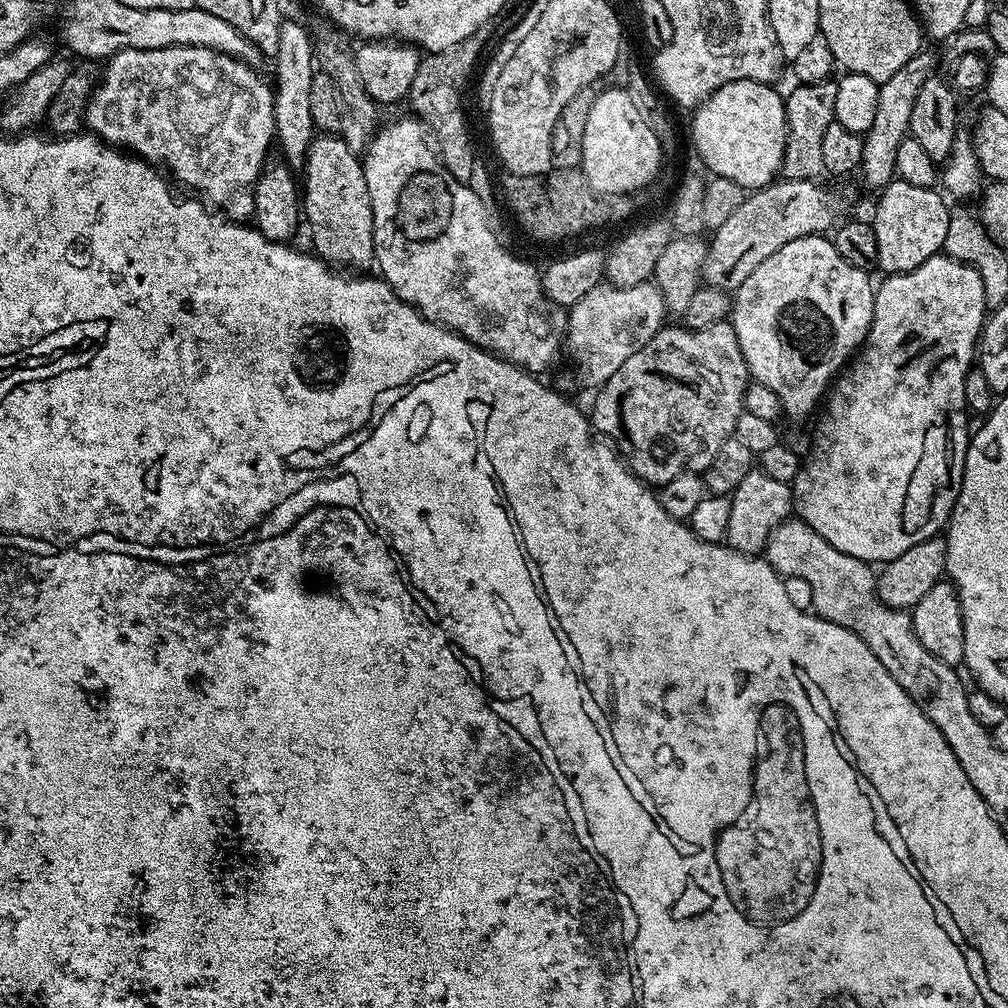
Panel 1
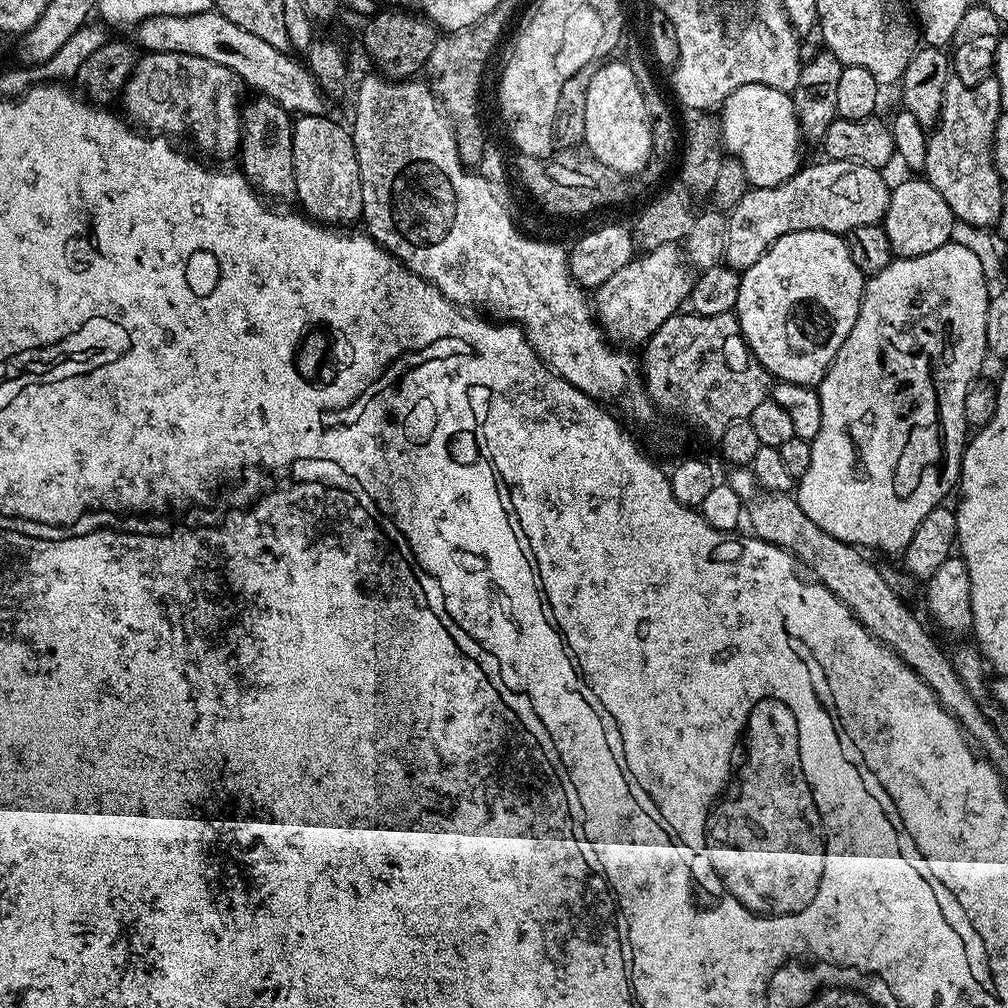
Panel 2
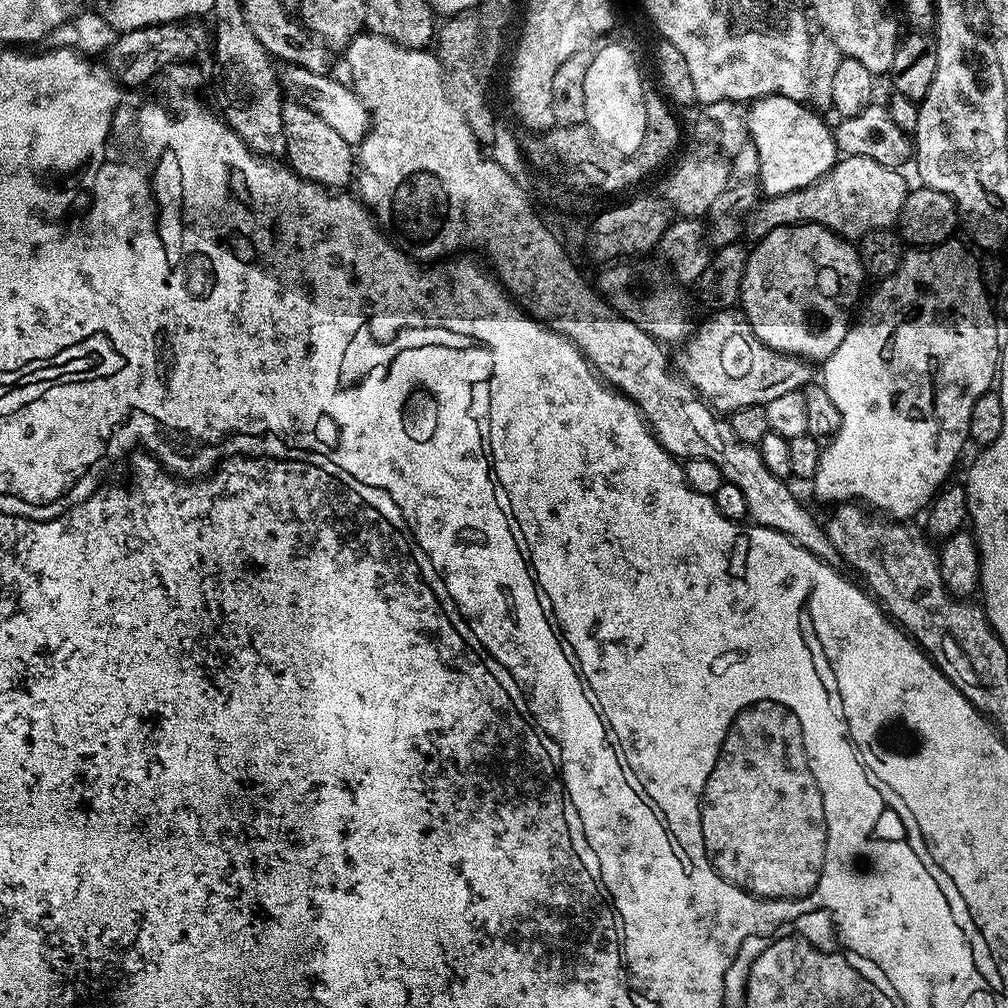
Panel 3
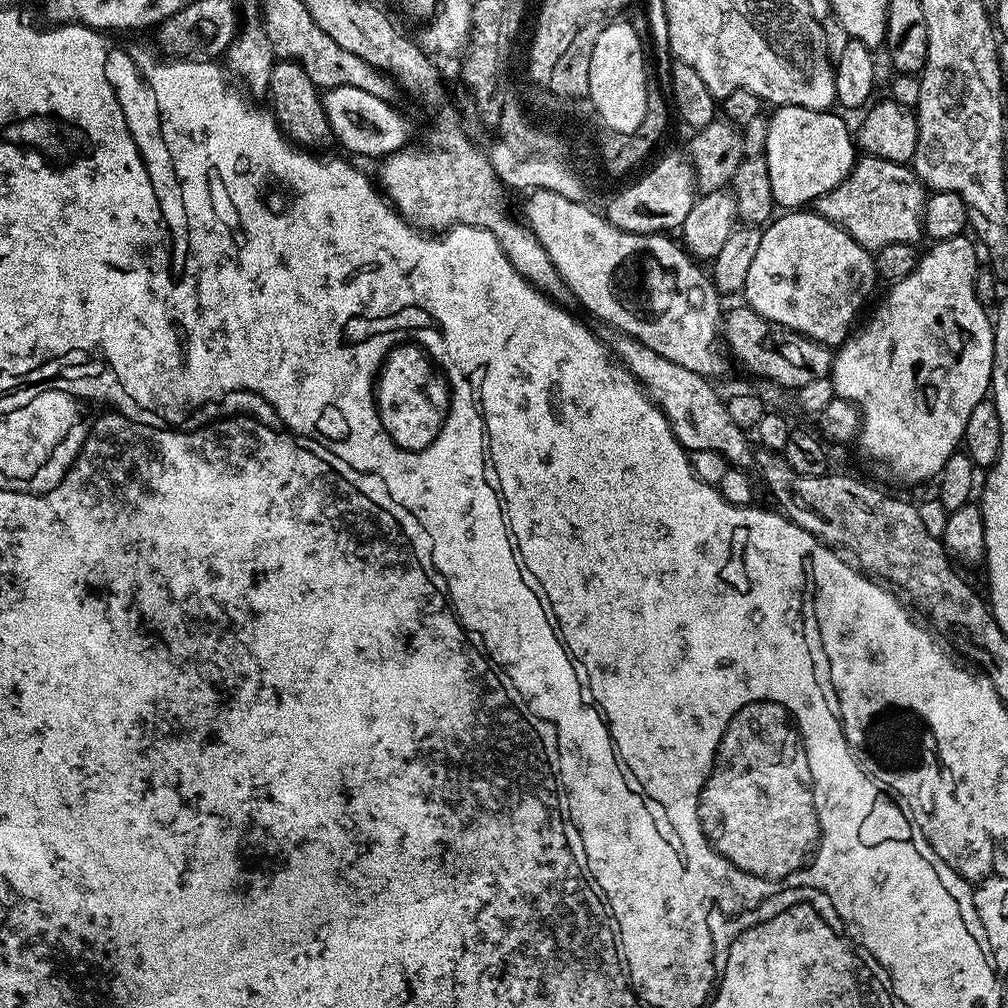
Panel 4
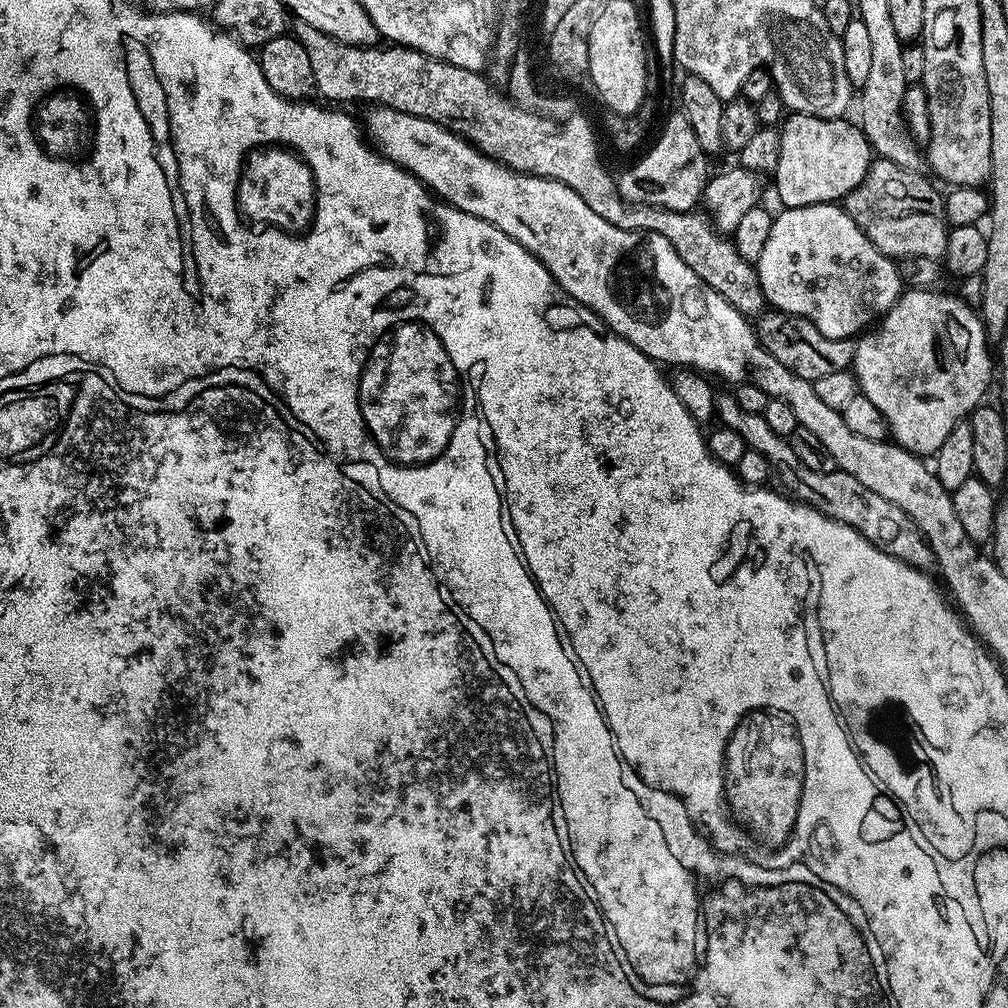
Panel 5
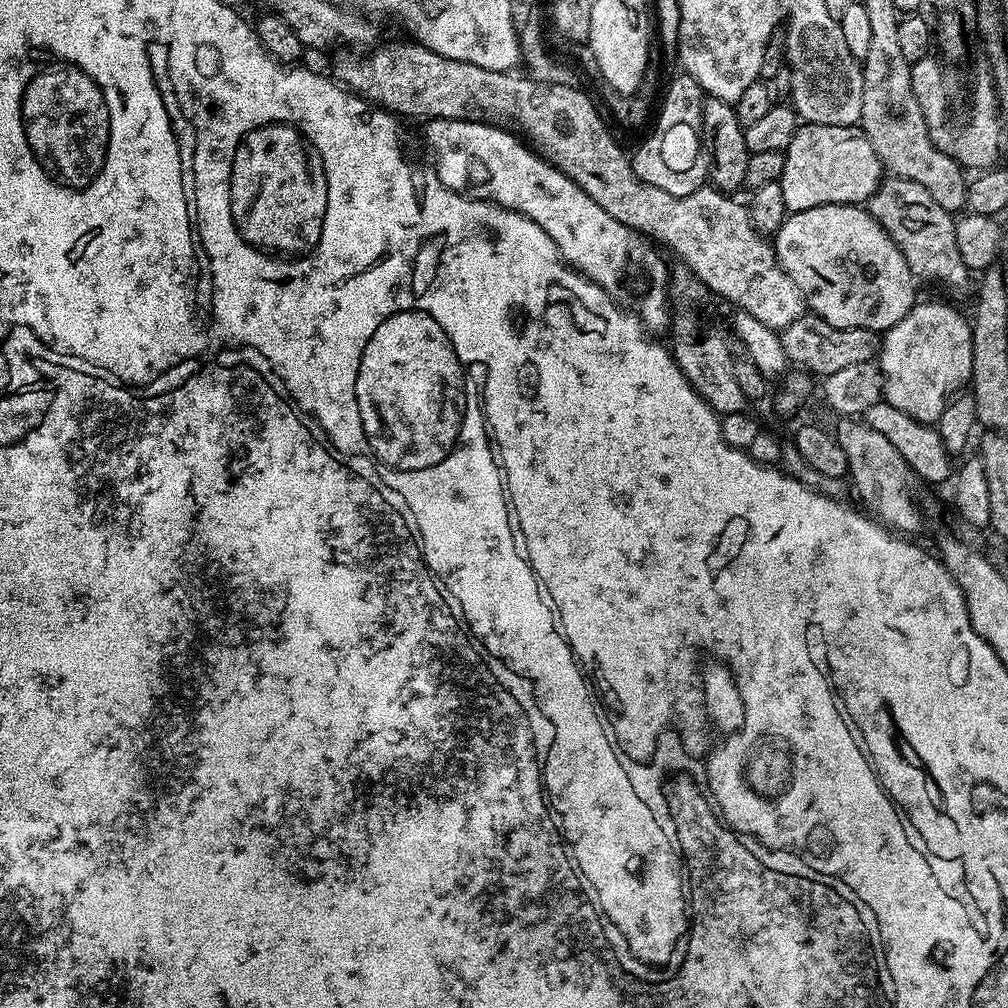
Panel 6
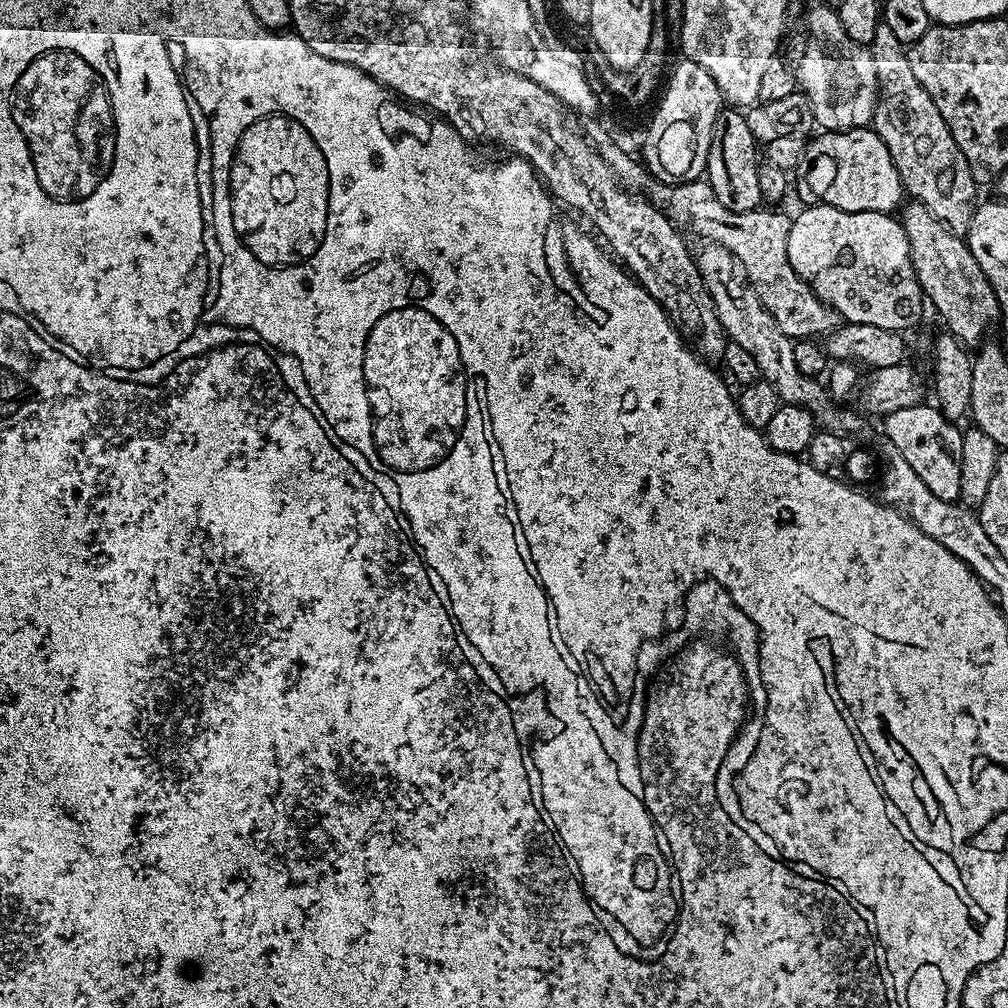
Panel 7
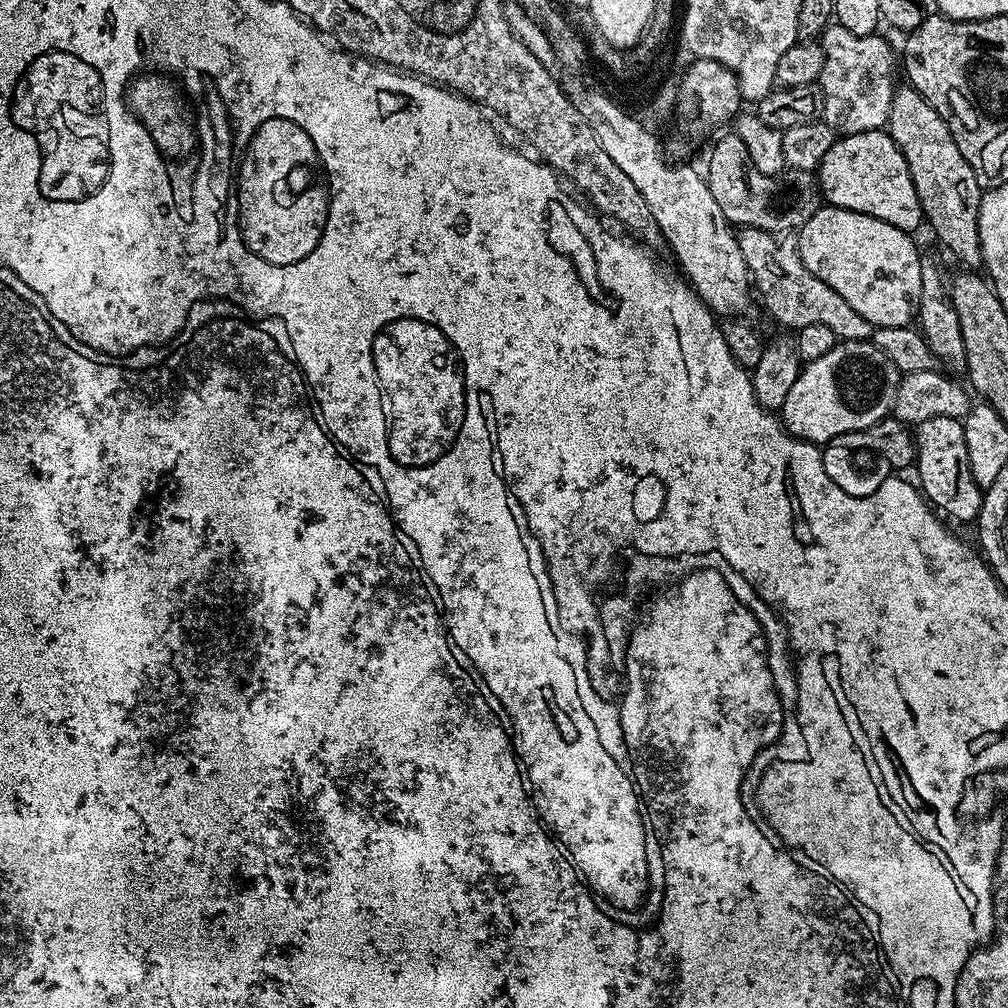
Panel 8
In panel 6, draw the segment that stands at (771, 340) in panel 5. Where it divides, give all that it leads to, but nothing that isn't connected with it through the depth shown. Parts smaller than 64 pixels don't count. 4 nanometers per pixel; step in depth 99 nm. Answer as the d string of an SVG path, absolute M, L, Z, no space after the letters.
M805 314L799 316L790 326L779 333L782 350L786 350L789 361L797 368L811 372L816 378L823 378L845 366L858 362L875 361L880 351L881 337L874 330L865 328L835 328L822 318Z

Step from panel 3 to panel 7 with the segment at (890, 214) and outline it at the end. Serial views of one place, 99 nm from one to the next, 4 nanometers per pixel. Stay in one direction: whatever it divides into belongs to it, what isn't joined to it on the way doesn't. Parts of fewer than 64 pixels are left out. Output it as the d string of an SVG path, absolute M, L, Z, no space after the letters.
M908 202L903 205L898 219L901 226L906 230L906 238L910 242L910 258L914 266L914 274L918 278L921 290L924 291L927 303L940 308L940 316L944 319L943 327L957 337L965 346L976 346L989 335L988 327L1002 316L1000 300L996 297L996 289L990 286L988 273L982 270L980 260L970 254L967 239L951 232L944 223L926 206L915 202Z

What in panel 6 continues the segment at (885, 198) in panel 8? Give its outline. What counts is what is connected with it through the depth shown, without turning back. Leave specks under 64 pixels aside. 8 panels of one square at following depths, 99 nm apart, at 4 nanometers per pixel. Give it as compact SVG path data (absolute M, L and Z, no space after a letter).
M801 123L797 127L788 151L784 153L784 169L780 175L782 198L786 198L789 213L810 210L814 206L827 204L859 204L863 205L876 192L882 179L882 165L878 154L874 154L874 146L870 146L870 138L857 125L826 126L825 124Z

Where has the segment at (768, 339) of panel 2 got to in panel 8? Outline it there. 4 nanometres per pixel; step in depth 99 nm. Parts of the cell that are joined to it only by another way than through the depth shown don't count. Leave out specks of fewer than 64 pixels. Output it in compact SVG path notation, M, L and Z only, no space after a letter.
M821 206L810 218L810 222L798 229L800 257L810 270L830 290L838 290L842 299L853 310L858 310L866 322L876 328L886 326L909 326L917 319L920 311L920 291L922 290L922 270L920 262L922 252L916 249L913 237L901 228L890 226L890 222L882 222L873 216L867 216L854 210Z

